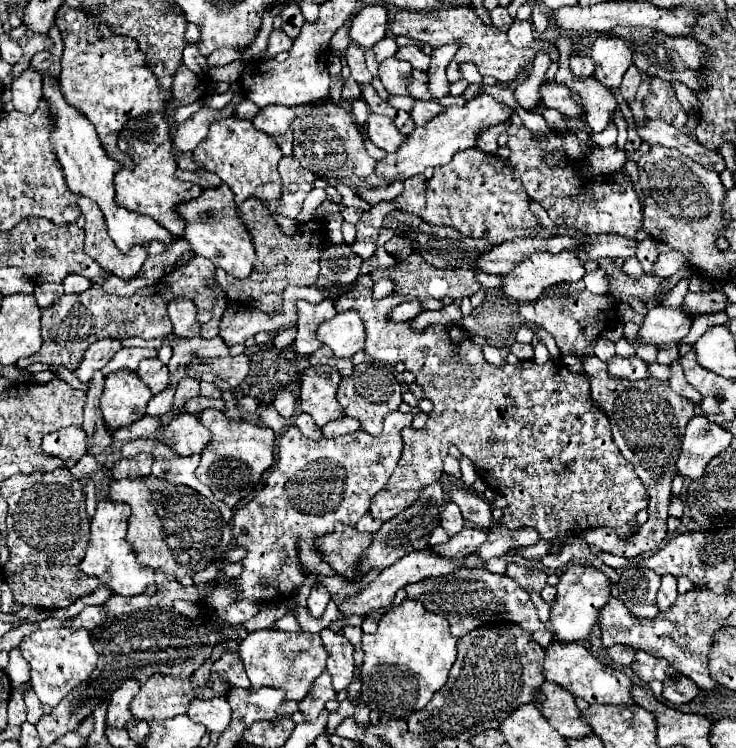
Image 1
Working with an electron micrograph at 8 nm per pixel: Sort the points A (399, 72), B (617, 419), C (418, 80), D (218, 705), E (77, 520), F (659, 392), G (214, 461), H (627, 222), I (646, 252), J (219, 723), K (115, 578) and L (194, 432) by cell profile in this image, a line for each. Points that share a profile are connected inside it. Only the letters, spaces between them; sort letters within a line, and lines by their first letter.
A
B F
C
D J
E
G
H
I
K
L

